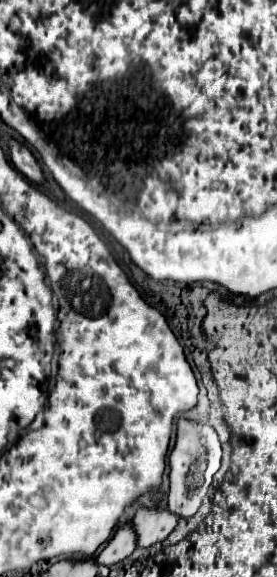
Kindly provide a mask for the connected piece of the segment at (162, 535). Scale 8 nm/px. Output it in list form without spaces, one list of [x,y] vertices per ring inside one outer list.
[[[140,507],[132,523],[136,531],[136,547],[146,549],[146,547],[152,547],[154,543],[164,541],[170,535],[170,531],[176,527],[178,517],[170,515],[168,511]]]

